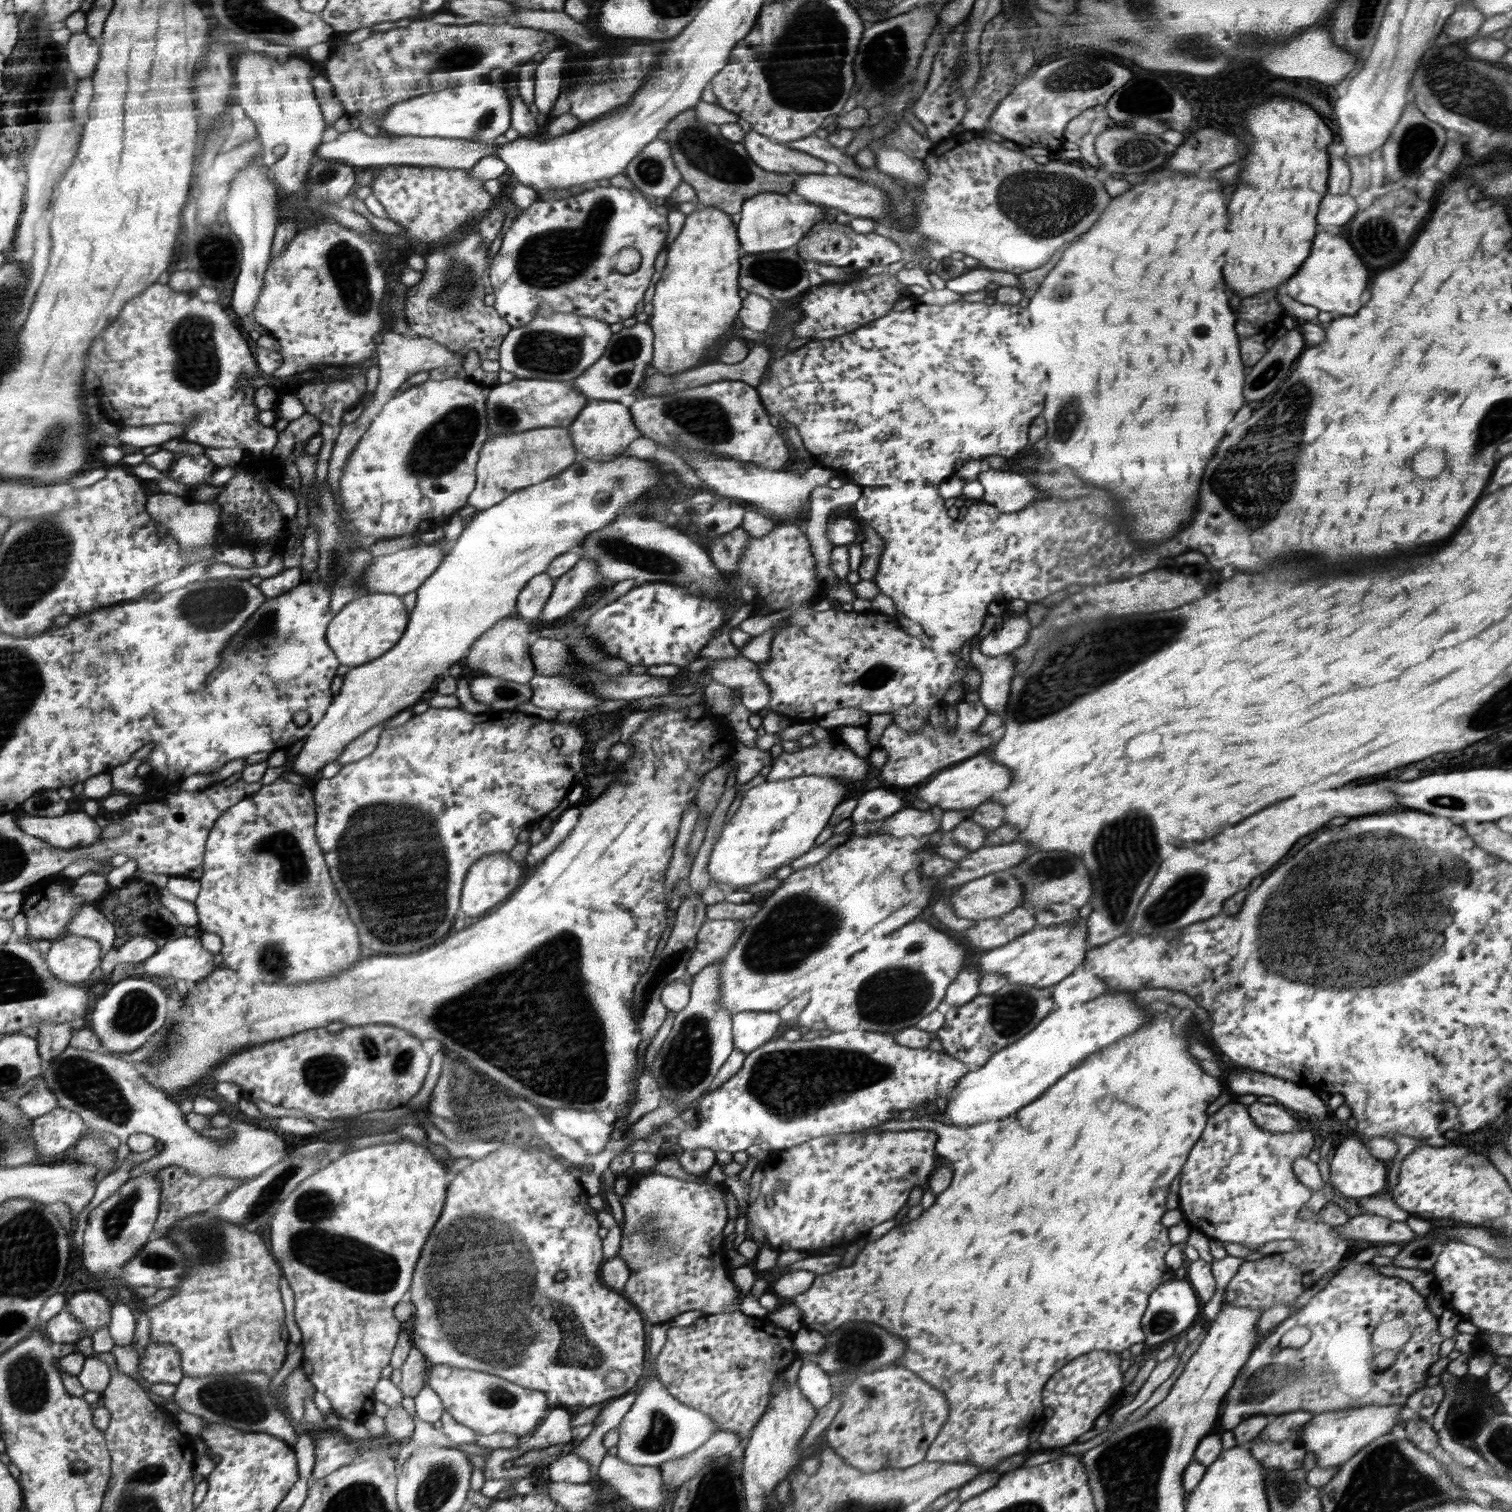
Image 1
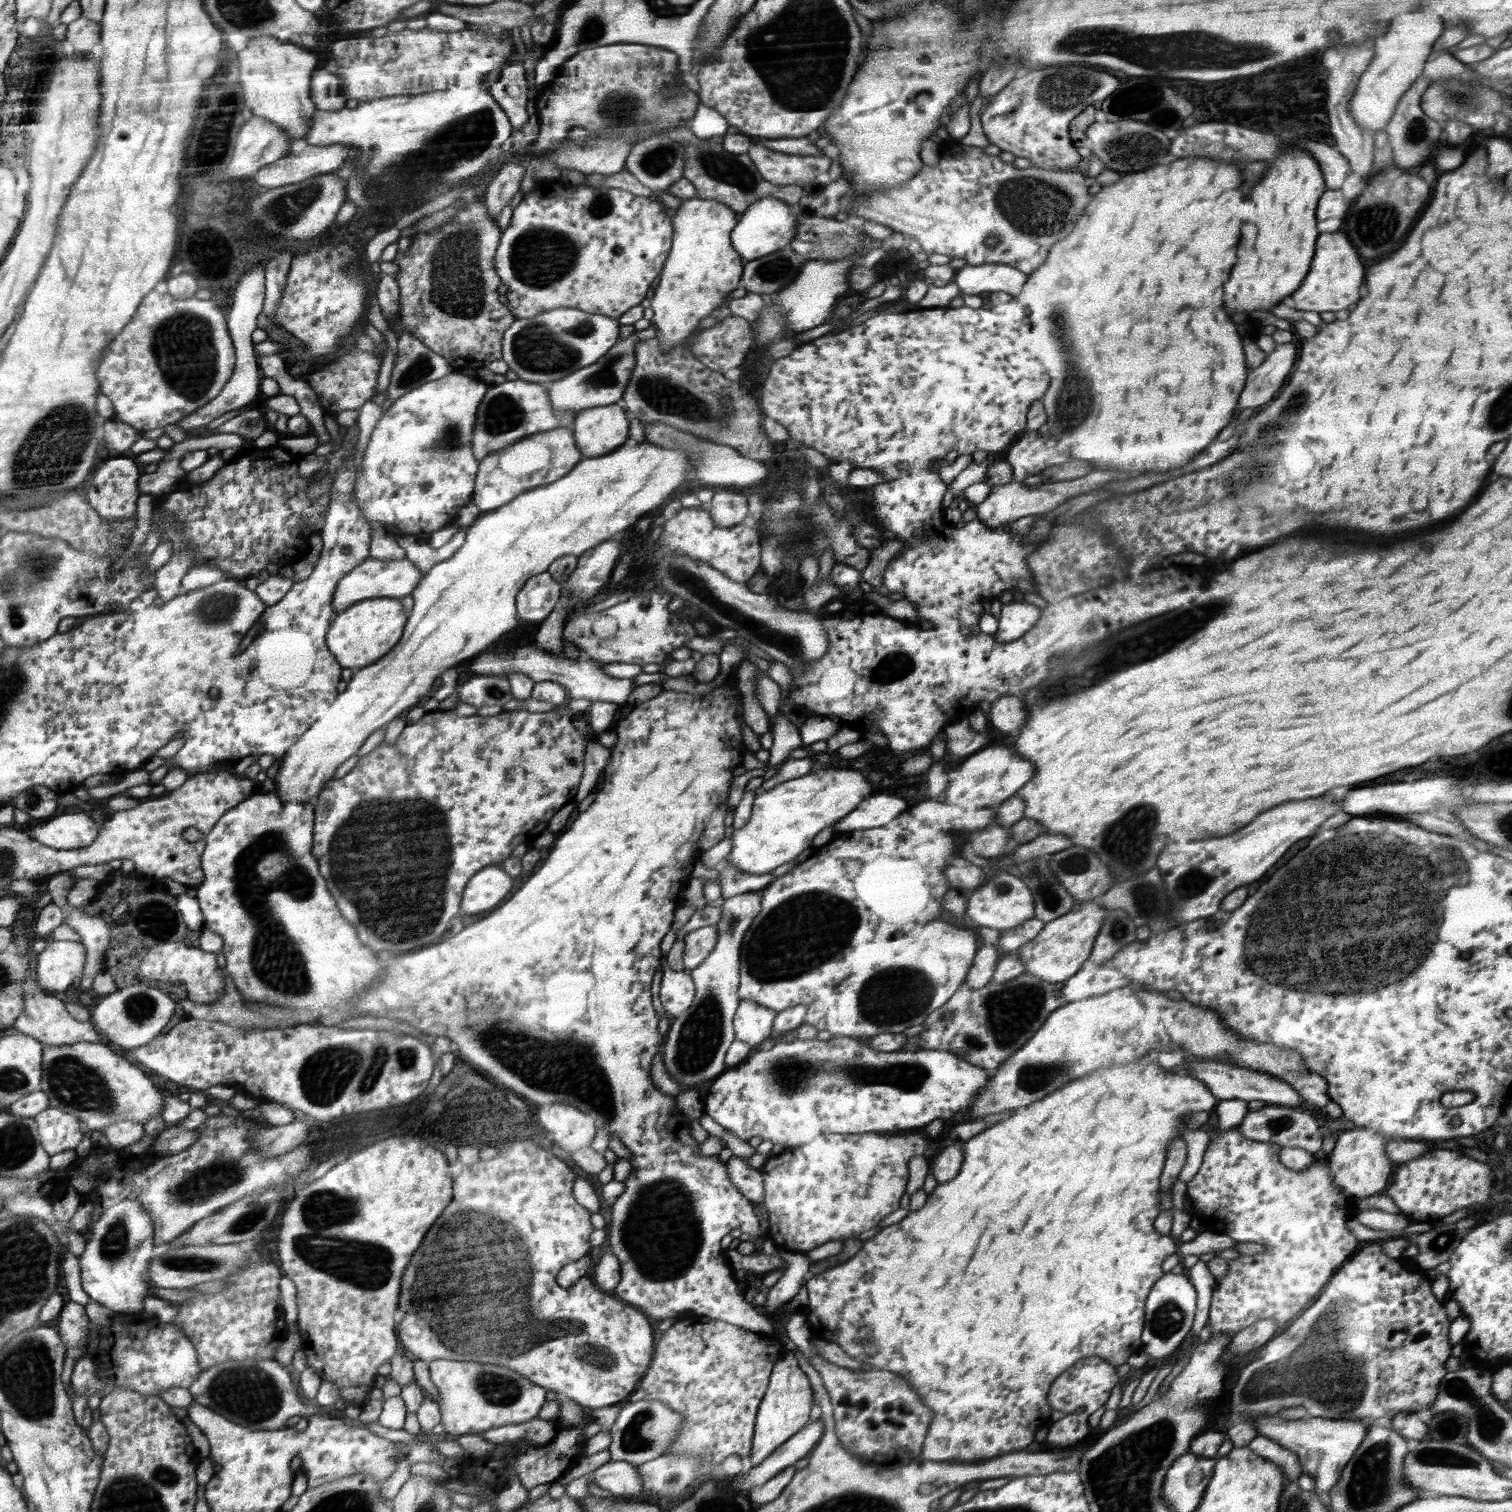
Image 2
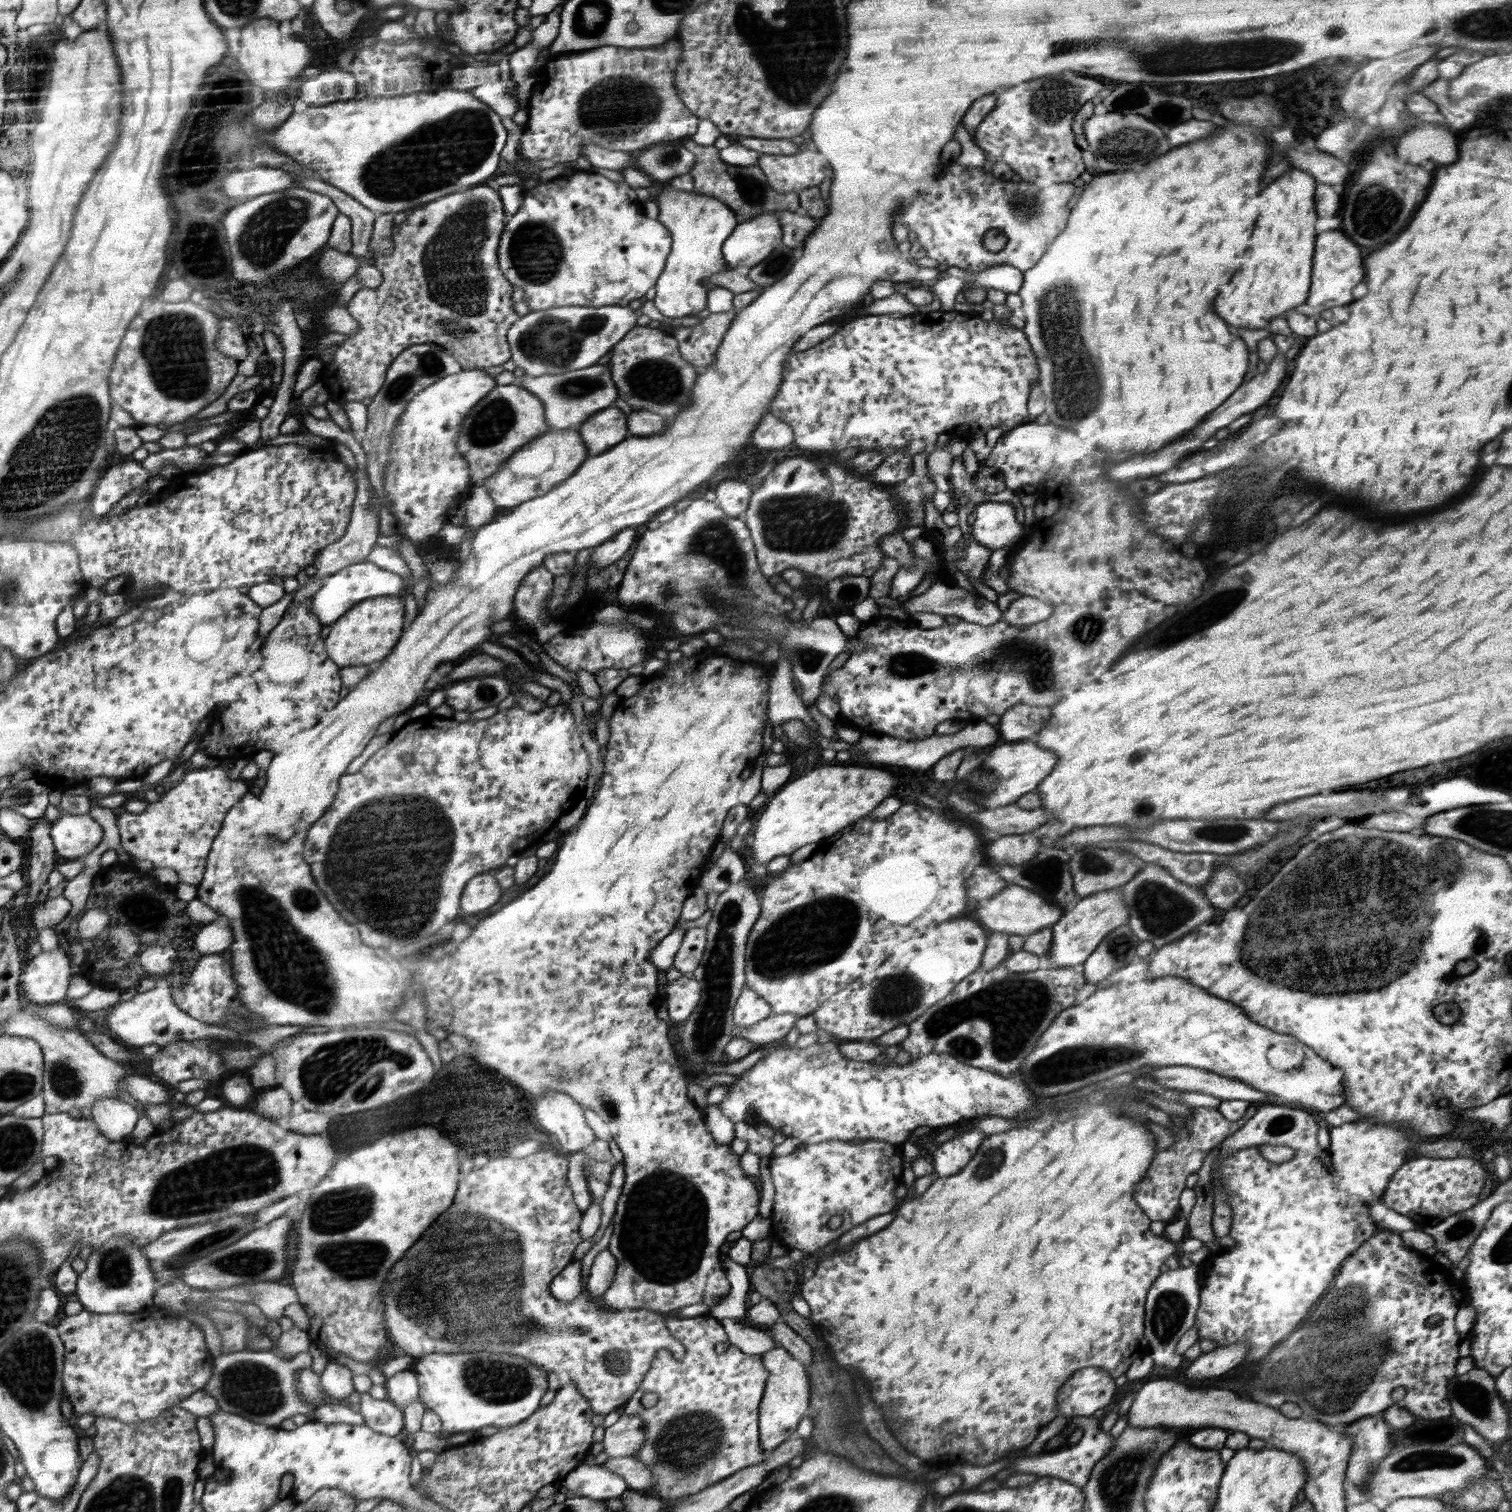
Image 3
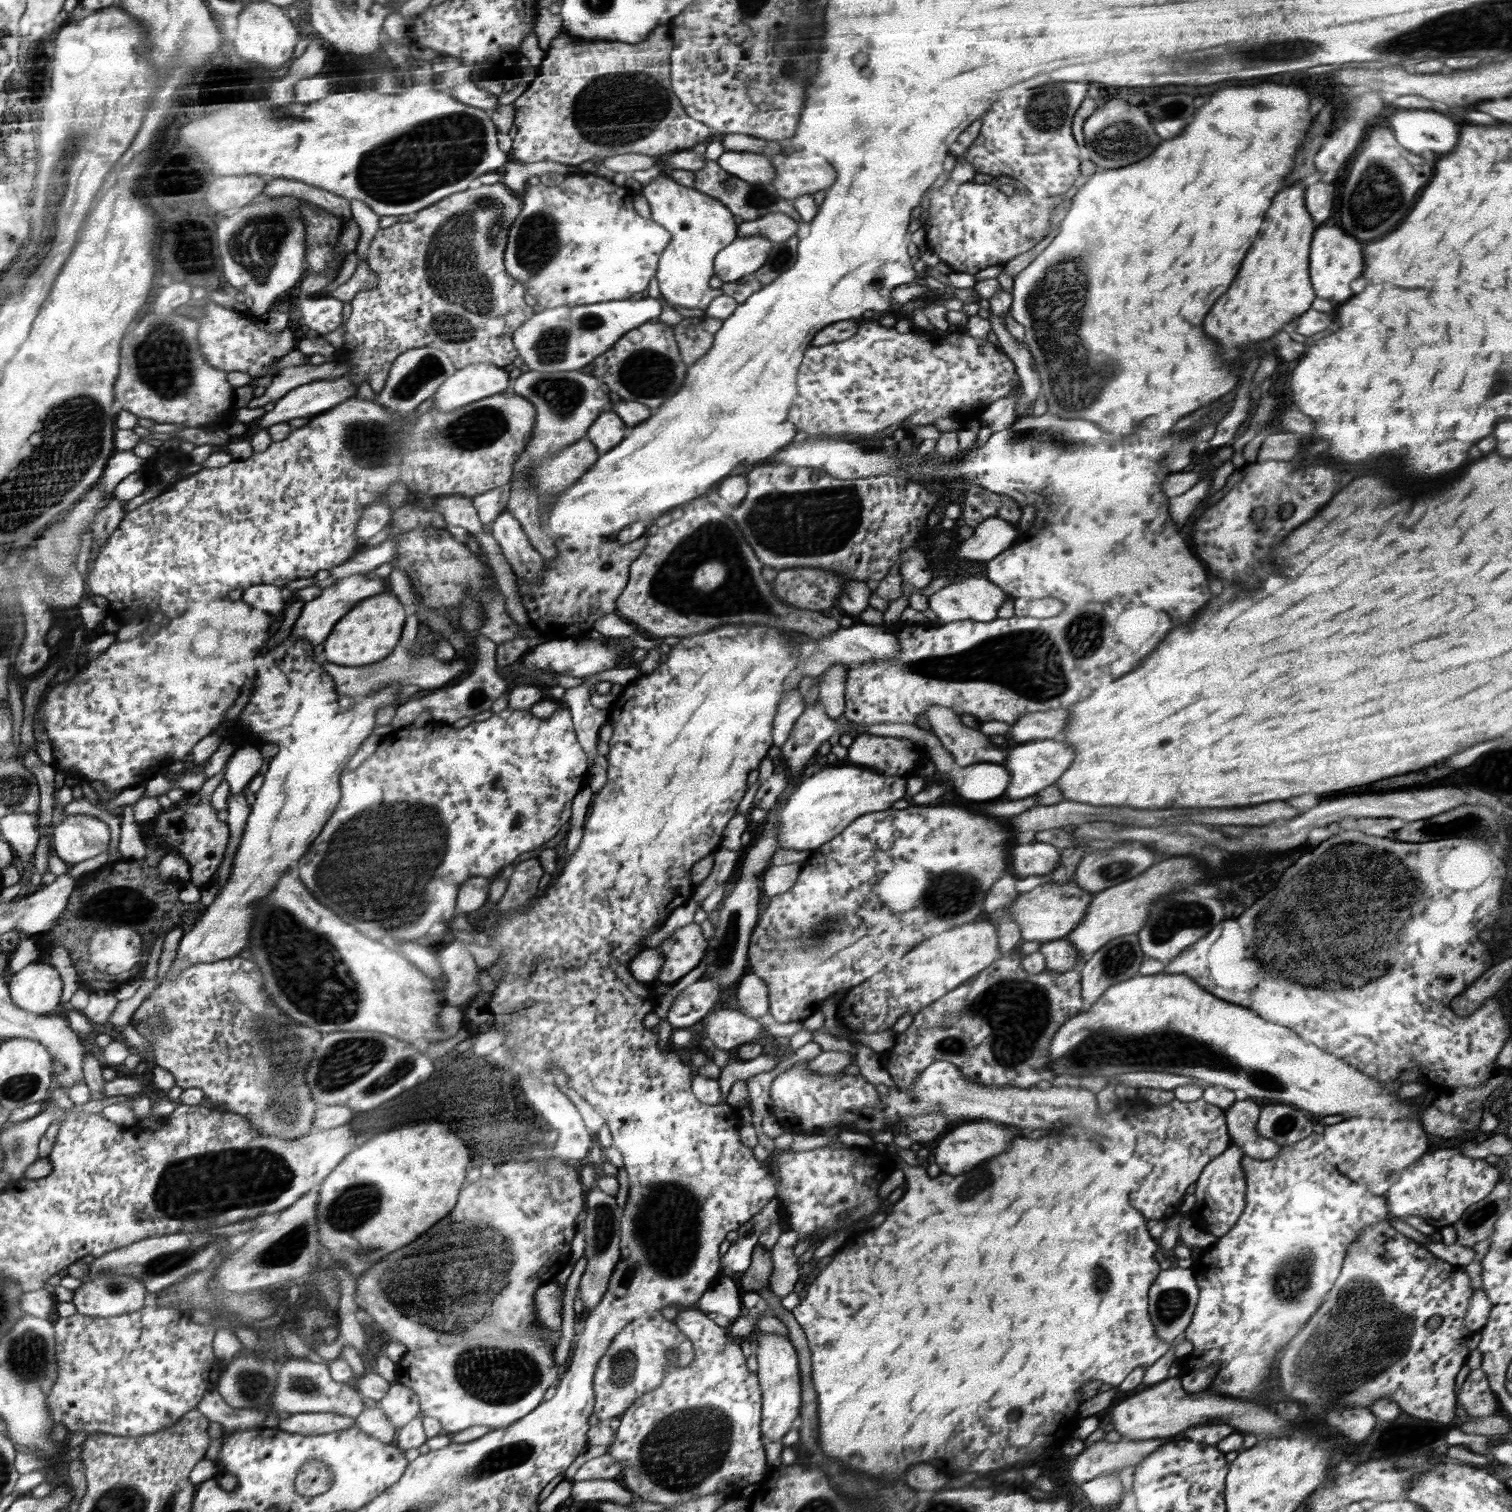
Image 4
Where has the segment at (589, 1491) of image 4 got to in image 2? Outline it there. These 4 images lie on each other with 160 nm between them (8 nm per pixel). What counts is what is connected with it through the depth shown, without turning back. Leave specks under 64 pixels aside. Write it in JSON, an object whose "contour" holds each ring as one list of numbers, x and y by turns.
{"contour":[[610,1460,586,1477,600,1488,605,1488,613,1495,628,1500,643,1490,641,1478,635,1466,636,1464,622,1460]]}

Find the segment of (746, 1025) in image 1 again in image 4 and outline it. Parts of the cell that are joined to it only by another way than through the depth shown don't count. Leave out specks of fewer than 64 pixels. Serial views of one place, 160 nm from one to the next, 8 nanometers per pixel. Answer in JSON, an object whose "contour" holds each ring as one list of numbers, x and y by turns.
{"contour":[[749,970,740,979,736,1002,742,1006,740,1012,755,1019,770,1012,769,988,765,980]]}

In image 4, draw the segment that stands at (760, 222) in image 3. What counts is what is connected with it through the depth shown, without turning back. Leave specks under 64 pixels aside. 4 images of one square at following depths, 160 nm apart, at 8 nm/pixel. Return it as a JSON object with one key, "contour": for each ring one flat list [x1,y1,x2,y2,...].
{"contour":[[765,236,736,238,715,257,715,276,722,283,736,283,743,277,752,277,753,273,766,264,774,244]]}

